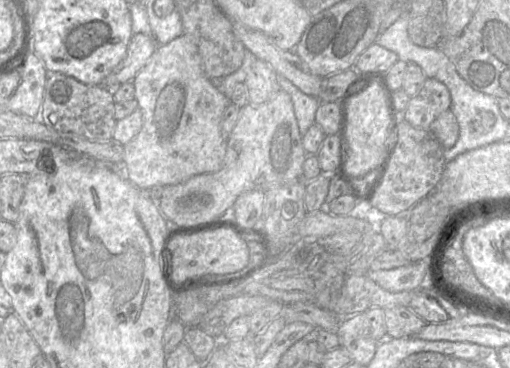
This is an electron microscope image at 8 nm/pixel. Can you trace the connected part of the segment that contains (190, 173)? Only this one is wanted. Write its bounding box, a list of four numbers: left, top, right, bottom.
[122,34,230,190]

